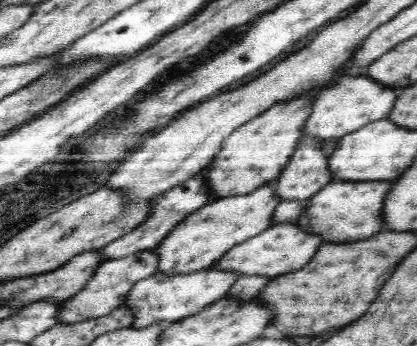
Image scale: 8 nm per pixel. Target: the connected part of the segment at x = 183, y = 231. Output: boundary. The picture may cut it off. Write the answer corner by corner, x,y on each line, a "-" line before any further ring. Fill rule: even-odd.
266,184
247,195
223,197
181,220
151,249
158,258
157,271
165,275
185,275
211,268
229,248
274,225
273,211
281,199
273,189
274,185

